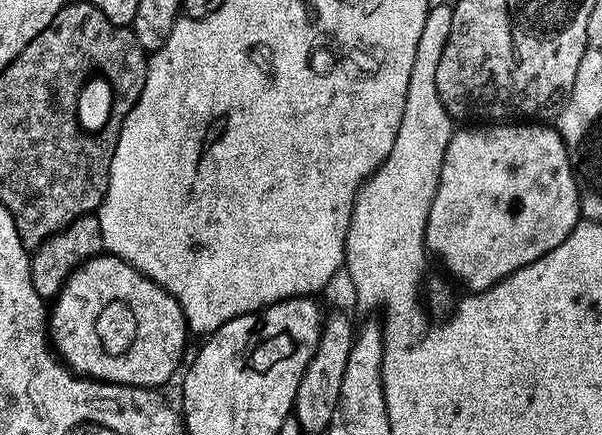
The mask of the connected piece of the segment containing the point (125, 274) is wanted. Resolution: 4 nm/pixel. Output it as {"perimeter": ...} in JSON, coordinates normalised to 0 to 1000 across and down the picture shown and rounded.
{"perimeter":[[[178,582],[145,595],[120,625],[106,662],[85,690],[78,738],[85,795],[118,851],[168,880],[201,880],[211,890],[271,892],[271,880],[301,851],[299,823],[316,782],[312,743],[292,685],[194,586]]]}

